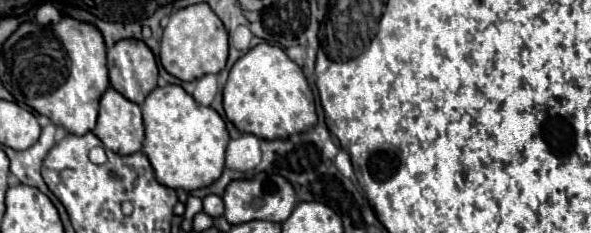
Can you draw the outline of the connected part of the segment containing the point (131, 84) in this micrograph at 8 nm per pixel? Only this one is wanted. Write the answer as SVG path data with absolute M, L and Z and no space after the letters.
M122 39L108 49L110 85L132 103L142 103L156 89L158 67L154 53L144 41Z

